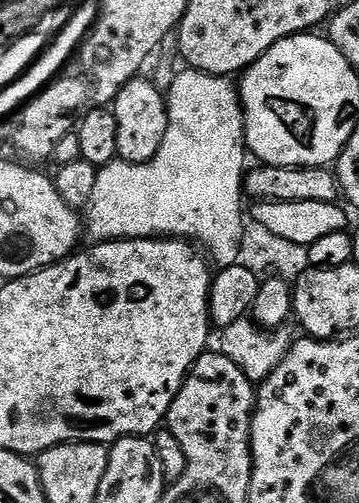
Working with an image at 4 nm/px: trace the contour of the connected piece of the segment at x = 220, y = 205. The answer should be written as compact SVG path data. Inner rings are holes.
M189 67L183 70L175 75L170 85L171 94L166 97L168 131L164 131L160 151L156 151L148 163L133 165L115 159L99 168L92 199L88 199L84 210L84 233L94 243L135 241L141 237L181 239L201 246L215 266L237 265L248 222L246 217L242 218L244 178L248 172L242 98L238 95L237 84L229 77L208 75Z

